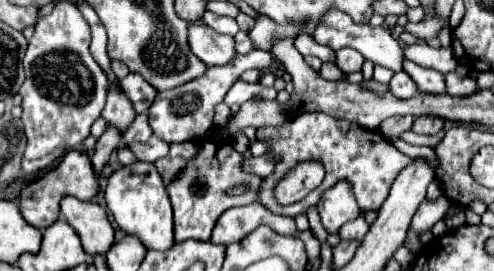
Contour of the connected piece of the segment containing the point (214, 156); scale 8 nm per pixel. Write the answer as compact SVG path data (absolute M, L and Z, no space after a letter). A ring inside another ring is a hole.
M212 127L212 131L208 131L208 135L204 135L204 139L192 139L192 143L196 143L196 147L200 147L200 155L188 163L188 171L184 171L184 175L180 175L180 179L172 179L172 183L166 185L172 207L174 207L174 239L186 241L186 239L198 239L198 241L208 241L212 227L216 225L218 217L236 205L248 205L258 201L258 191L260 191L260 183L262 177L248 173L242 169L242 153L238 153L232 145L232 139L228 135L224 135L218 127ZM236 183L248 183L250 191L242 197L230 197L226 195L226 191L230 189L230 185Z

